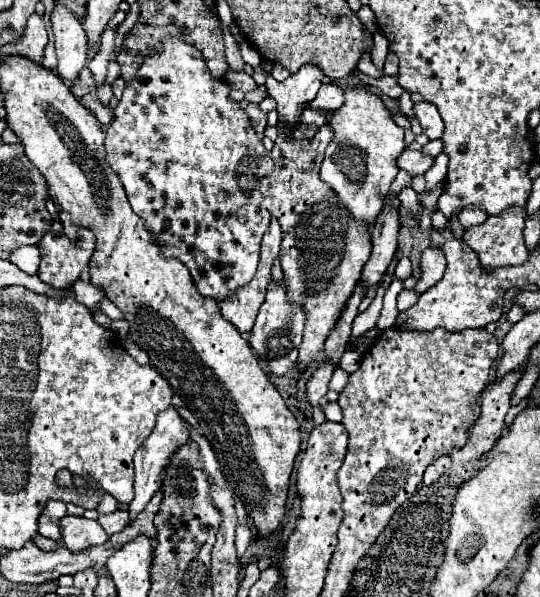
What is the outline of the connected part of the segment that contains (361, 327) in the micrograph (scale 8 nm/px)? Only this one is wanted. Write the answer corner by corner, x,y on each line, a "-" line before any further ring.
386,273
384,280
378,288
376,296
370,306
362,313
358,313
352,325
352,332
347,347
351,347
351,342
354,341
360,333
368,331
376,326
380,311
382,310
383,297
388,289
391,281
393,280
393,273

